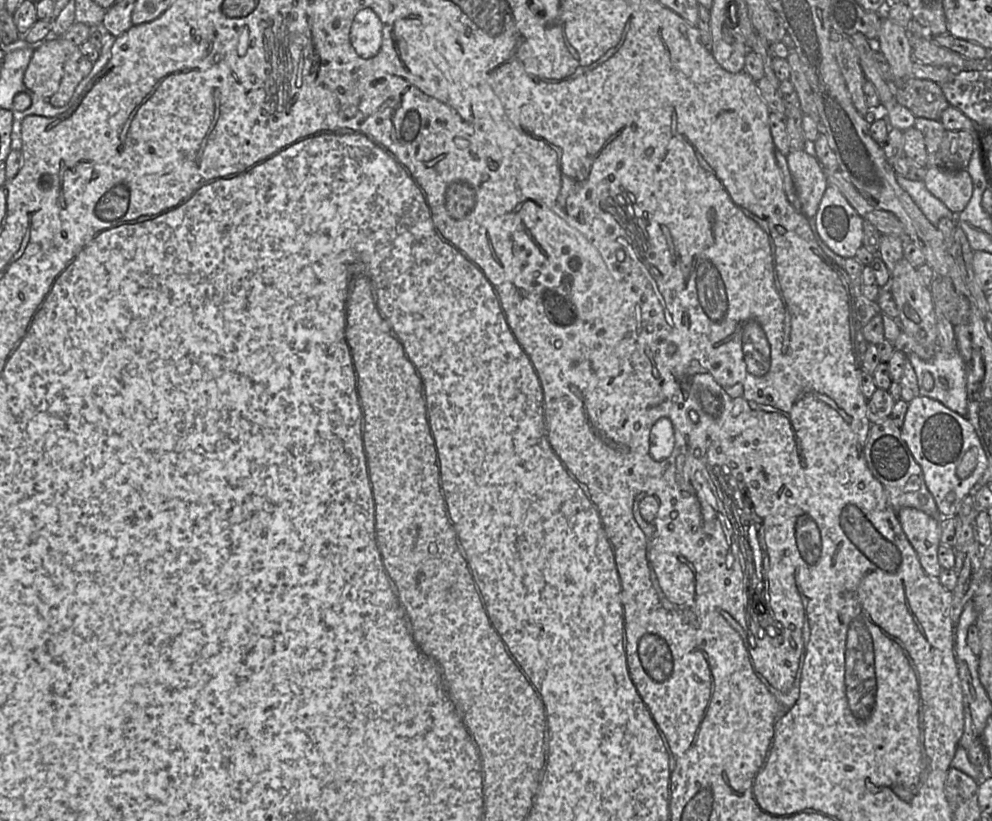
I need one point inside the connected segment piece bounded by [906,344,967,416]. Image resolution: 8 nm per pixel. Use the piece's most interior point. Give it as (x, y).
(943, 378)

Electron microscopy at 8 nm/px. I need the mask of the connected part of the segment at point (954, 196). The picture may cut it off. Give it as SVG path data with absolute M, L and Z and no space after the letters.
M931 167L922 181L955 215L967 206L973 194L973 180L966 169L950 171Z

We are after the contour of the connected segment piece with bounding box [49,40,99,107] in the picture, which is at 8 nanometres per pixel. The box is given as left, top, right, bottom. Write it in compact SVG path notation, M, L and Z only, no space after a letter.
M88 40L72 49L63 67L59 89L49 99L53 107L64 106L71 100L73 103L77 101L76 89L82 79L90 73L98 57L99 52Z

